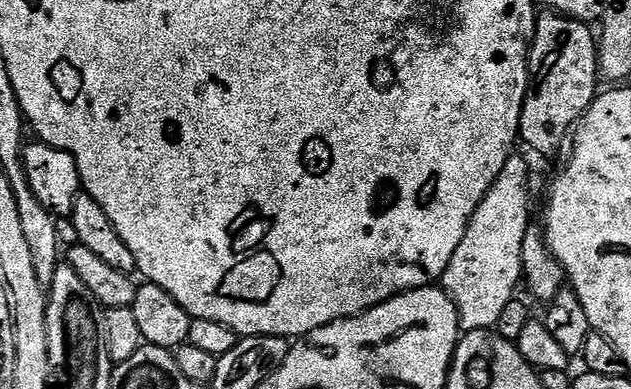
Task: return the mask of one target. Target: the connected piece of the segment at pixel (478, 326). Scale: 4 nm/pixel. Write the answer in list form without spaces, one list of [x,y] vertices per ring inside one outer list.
[[[512,154],[505,170],[497,176],[497,182],[485,194],[481,206],[473,214],[469,226],[465,230],[465,238],[461,246],[457,246],[453,254],[453,262],[445,270],[441,287],[444,292],[451,295],[452,302],[459,311],[459,326],[464,333],[486,332],[494,329],[497,318],[509,306],[511,300],[516,299],[518,288],[521,288],[523,267],[521,266],[521,246],[525,242],[525,234],[532,227],[531,212],[527,207],[531,204],[531,180],[527,177],[527,164],[519,157]]]

